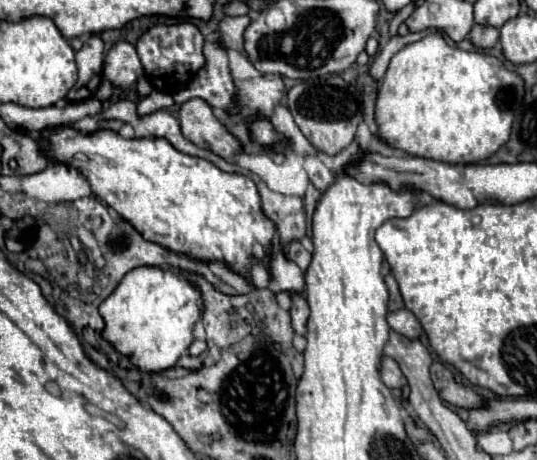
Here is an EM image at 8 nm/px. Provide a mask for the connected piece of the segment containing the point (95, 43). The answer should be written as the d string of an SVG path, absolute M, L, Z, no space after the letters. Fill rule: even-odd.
M91 35L83 49L75 53L75 61L77 61L77 69L79 69L79 79L75 83L75 87L67 93L67 101L69 103L79 103L79 101L87 101L95 95L95 89L99 87L103 75L103 41L97 35Z

